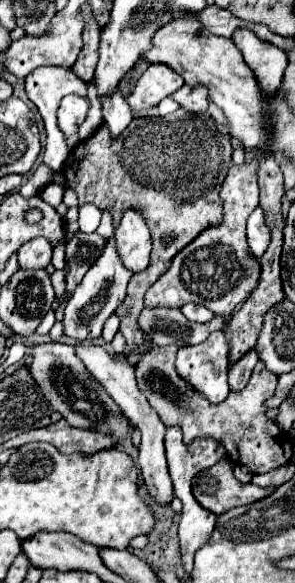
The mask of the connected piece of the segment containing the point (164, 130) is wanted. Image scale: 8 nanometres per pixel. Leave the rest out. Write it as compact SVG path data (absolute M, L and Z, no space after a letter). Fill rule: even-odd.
M177 111L177 115L165 119L133 119L123 135L111 143L107 125L101 125L69 153L63 171L67 183L77 191L79 205L93 203L101 211L111 211L113 227L119 225L127 209L139 209L151 229L151 265L131 277L127 297L117 311L121 317L119 331L127 339L125 357L139 359L151 351L149 345L143 345L145 337L137 329L145 291L167 271L175 253L187 247L203 229L223 221L219 189L231 167L231 151L231 137L217 127L209 113Z

